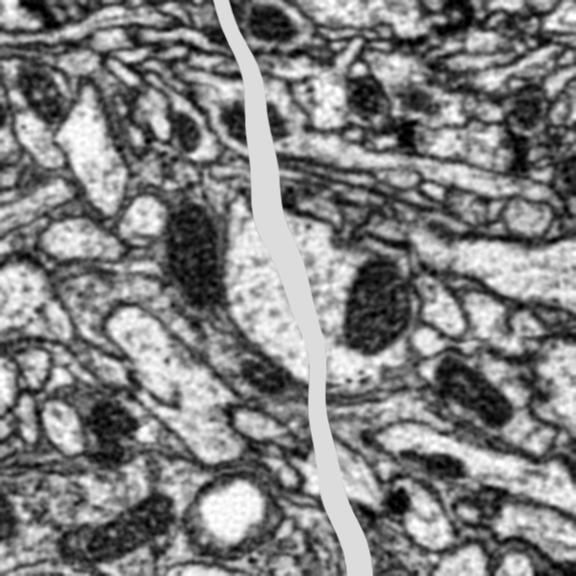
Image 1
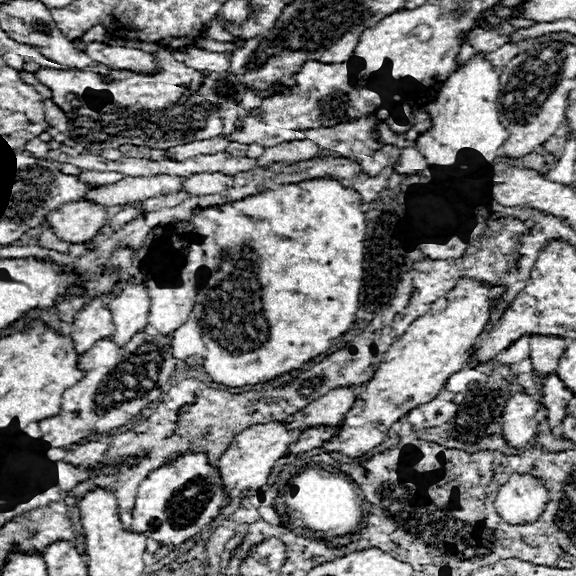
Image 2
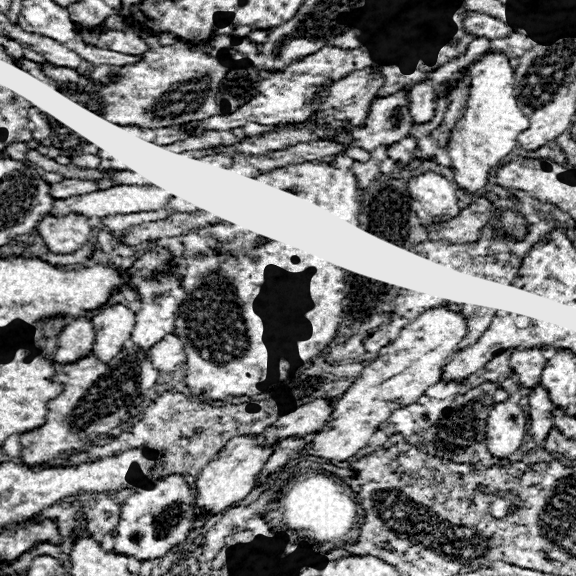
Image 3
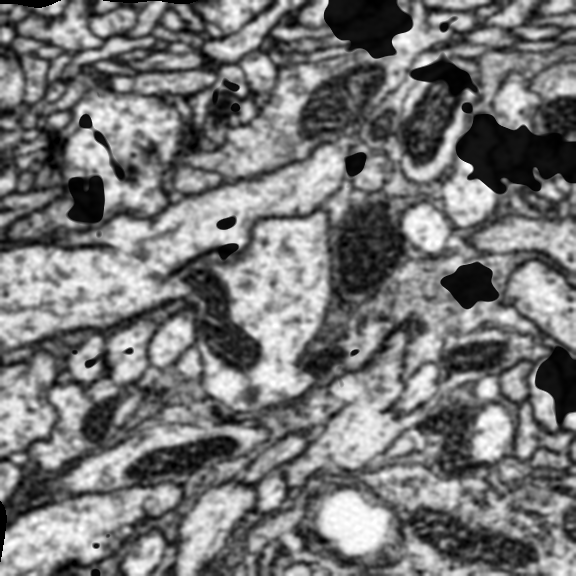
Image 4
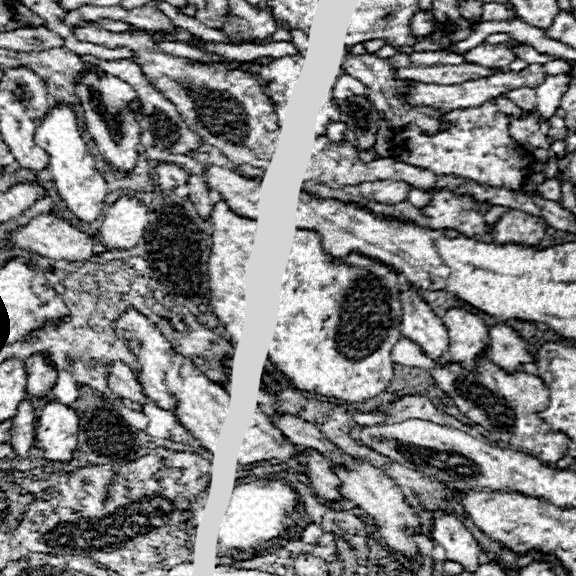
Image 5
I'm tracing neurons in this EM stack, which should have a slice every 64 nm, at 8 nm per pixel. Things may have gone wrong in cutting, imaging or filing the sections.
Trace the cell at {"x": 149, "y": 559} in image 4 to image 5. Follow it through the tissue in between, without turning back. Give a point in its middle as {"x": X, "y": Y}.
{"x": 461, "y": 547}

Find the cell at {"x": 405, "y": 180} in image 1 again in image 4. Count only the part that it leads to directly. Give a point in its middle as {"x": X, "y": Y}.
{"x": 187, "y": 180}

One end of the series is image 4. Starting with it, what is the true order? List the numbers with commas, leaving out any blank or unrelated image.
4, 5, 1, 3, 2

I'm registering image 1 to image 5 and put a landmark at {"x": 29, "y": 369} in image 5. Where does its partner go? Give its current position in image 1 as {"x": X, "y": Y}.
{"x": 22, "y": 372}

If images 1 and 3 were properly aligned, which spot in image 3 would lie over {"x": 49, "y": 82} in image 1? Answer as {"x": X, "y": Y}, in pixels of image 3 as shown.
{"x": 535, "y": 67}

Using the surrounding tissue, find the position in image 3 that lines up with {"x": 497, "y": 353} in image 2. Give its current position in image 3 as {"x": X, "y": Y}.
{"x": 482, "y": 358}

